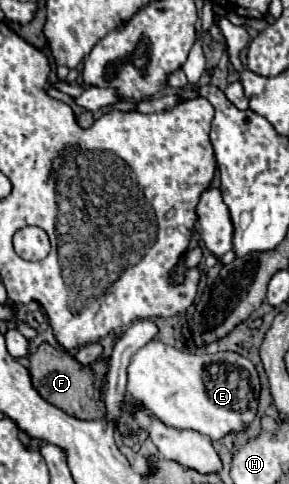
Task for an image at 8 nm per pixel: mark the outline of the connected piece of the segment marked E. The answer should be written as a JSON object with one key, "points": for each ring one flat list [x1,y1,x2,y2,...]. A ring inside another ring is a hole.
{"points":[[158,340,142,346,128,364,128,394,166,426,196,430,212,440,242,430,254,420,260,380,254,364,234,352,186,354]]}

